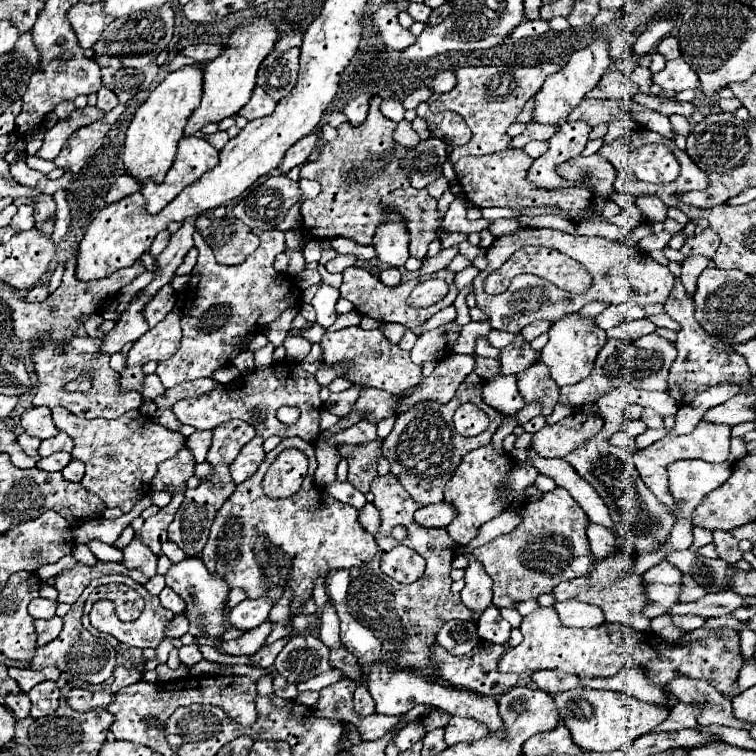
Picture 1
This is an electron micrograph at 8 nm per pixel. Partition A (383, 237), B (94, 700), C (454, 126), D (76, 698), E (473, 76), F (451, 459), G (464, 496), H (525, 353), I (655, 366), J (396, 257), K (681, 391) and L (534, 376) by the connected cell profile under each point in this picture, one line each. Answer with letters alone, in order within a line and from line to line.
A J
B D
C
E
F
G
H
I
K
L

